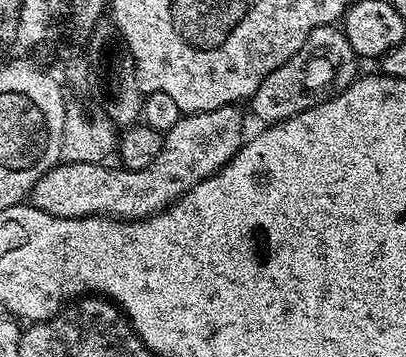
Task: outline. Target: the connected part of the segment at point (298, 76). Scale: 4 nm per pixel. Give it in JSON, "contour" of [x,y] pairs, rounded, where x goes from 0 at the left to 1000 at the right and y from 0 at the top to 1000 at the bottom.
{"contour":[[[833,70],[781,76],[722,160],[672,196],[621,269],[613,297],[648,347],[687,345],[788,291],[830,255],[845,255],[884,207],[884,160]]]}

